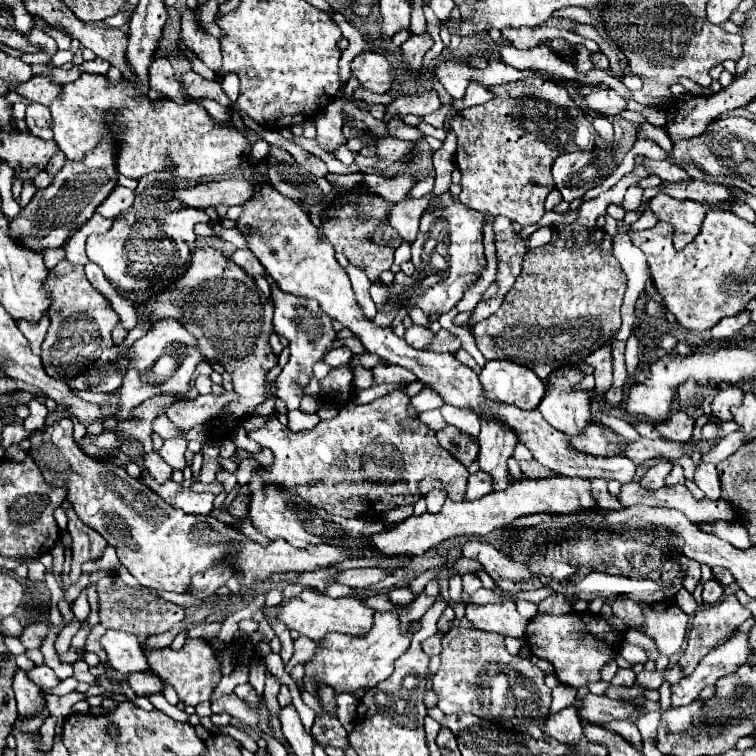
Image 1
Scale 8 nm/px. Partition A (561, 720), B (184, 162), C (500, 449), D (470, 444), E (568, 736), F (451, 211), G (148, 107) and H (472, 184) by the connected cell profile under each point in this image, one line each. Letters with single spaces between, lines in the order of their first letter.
A E
B G
C
D
F
H

